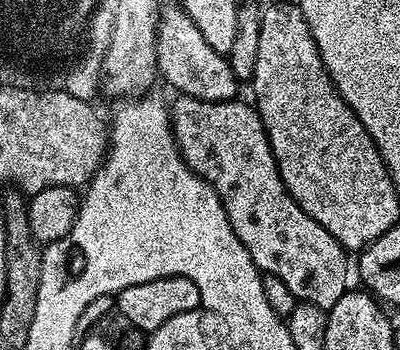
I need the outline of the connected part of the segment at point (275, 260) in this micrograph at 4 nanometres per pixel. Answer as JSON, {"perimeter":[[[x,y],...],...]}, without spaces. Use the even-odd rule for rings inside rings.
{"perimeter":[[[177,96],[174,97],[174,99],[174,102],[171,102],[171,121],[173,124],[173,138],[177,142],[178,148],[181,149],[181,159],[183,159],[200,178],[204,178],[205,181],[213,187],[213,190],[217,193],[219,200],[223,204],[223,208],[227,212],[227,220],[231,224],[235,236],[239,236],[243,248],[247,248],[247,252],[258,270],[261,271],[262,275],[270,274],[279,280],[283,280],[283,284],[287,284],[287,288],[291,288],[291,292],[300,301],[310,302],[319,308],[323,308],[325,311],[329,311],[347,292],[347,287],[350,285],[350,283],[348,284],[349,274],[351,278],[351,262],[345,259],[345,257],[347,257],[347,251],[345,247],[337,243],[335,236],[331,236],[331,232],[327,232],[327,228],[323,228],[323,224],[311,220],[311,216],[307,216],[307,212],[303,212],[303,208],[299,208],[297,201],[287,192],[287,188],[279,176],[279,168],[275,164],[275,156],[271,152],[269,137],[263,128],[263,120],[258,116],[256,109],[254,109],[248,101],[245,103],[241,102],[242,100],[204,102],[198,98],[186,98],[184,96]]]}

